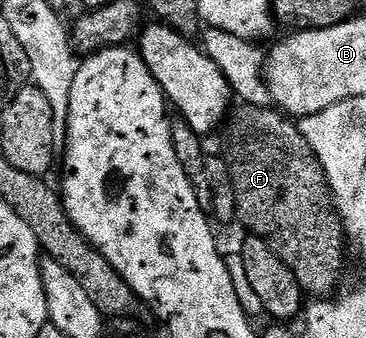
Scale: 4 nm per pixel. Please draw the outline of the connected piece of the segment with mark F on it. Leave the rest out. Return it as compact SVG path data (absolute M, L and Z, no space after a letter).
M243 104L230 113L226 130L225 168L235 191L238 223L240 225L243 223L250 235L260 236L275 251L281 262L285 262L285 266L289 266L289 270L295 273L304 293L315 298L330 297L334 293L331 291L339 284L339 271L343 268L345 229L339 213L335 210L331 187L327 185L327 177L323 174L321 162L301 134L298 123L274 107L262 108L256 104Z

